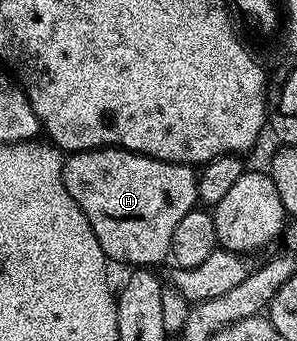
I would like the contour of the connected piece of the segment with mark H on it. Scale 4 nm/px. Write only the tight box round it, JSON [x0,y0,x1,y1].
[61,148,198,268]

